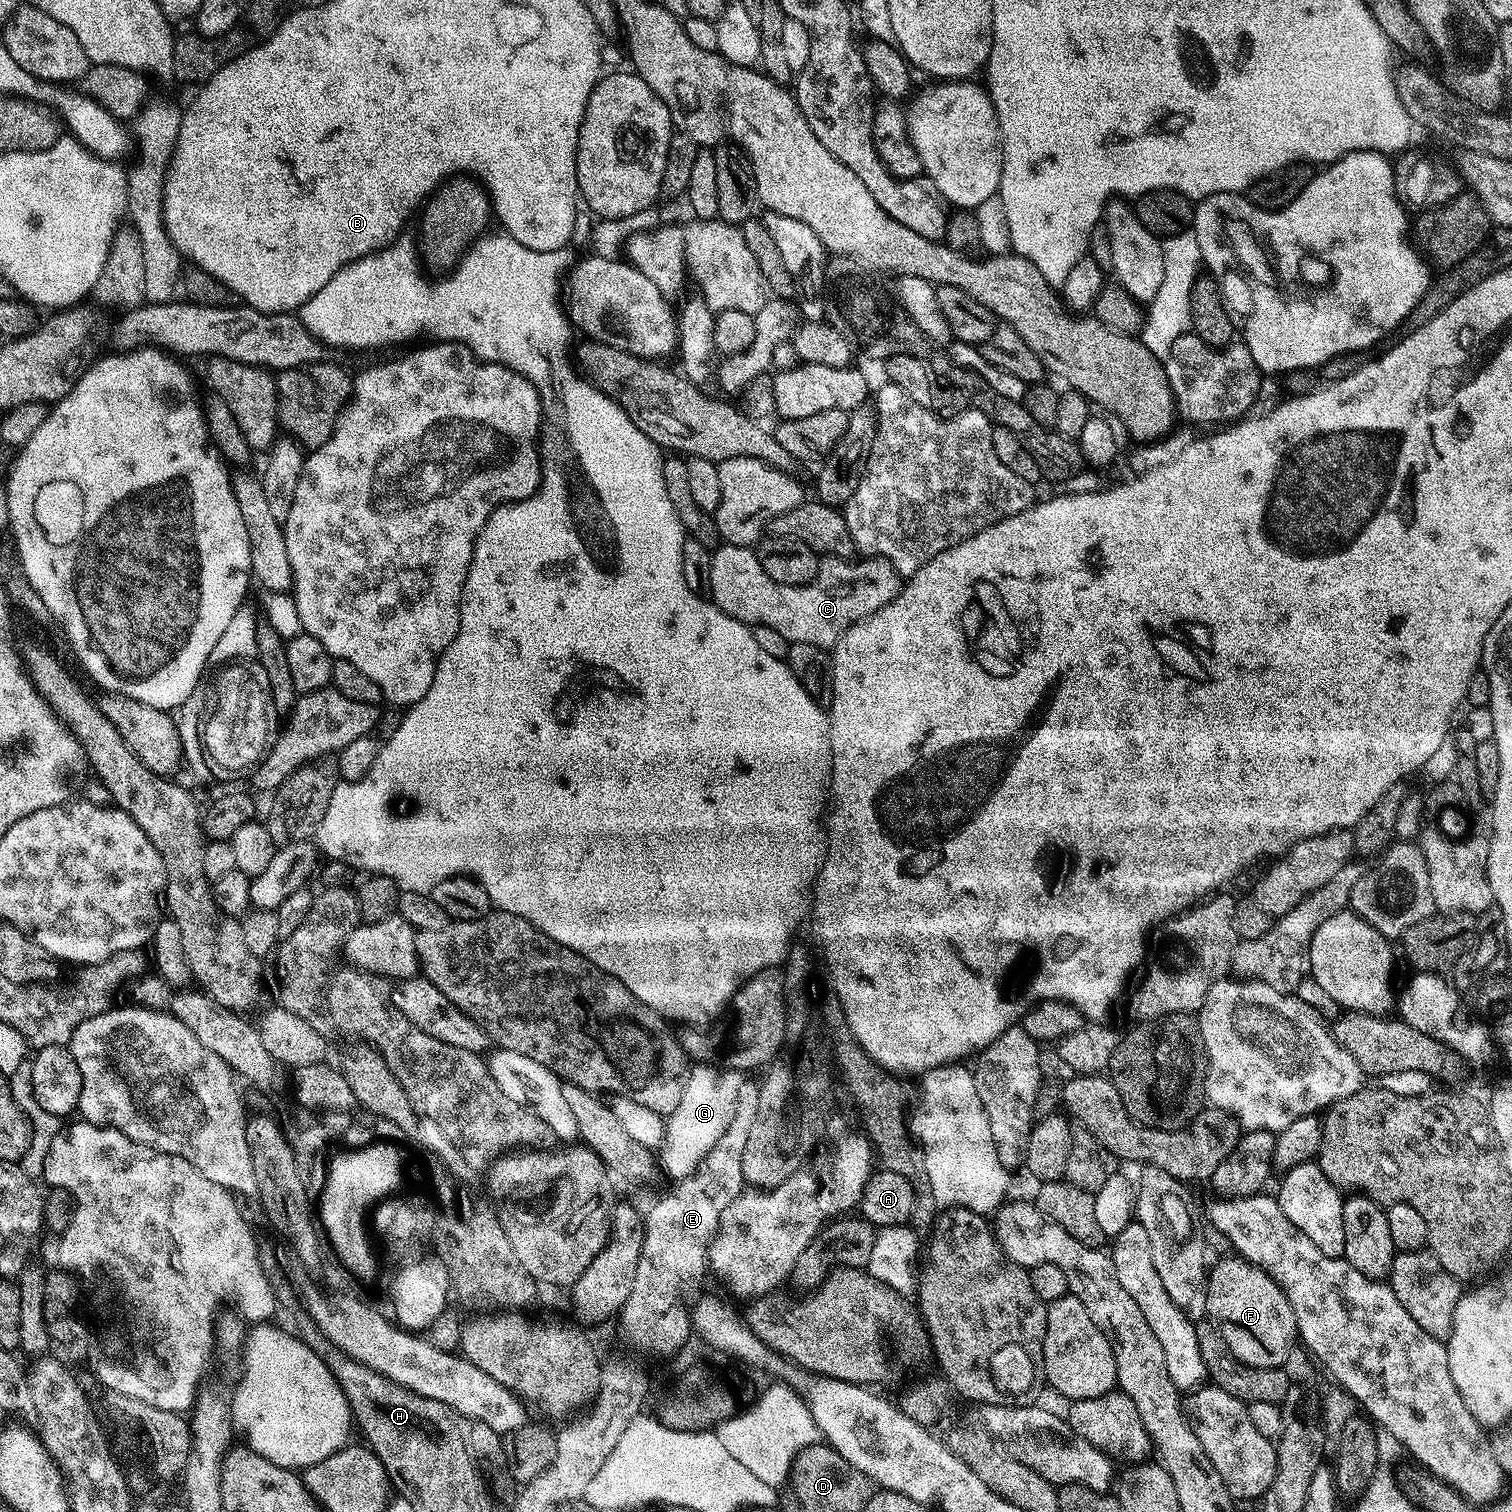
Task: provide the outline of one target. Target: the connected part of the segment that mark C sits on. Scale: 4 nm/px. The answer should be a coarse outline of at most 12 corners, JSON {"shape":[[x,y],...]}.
{"shape":[[751,547],[711,553],[712,603],[789,644],[835,648],[900,593],[883,558],[825,556],[774,582]]}

